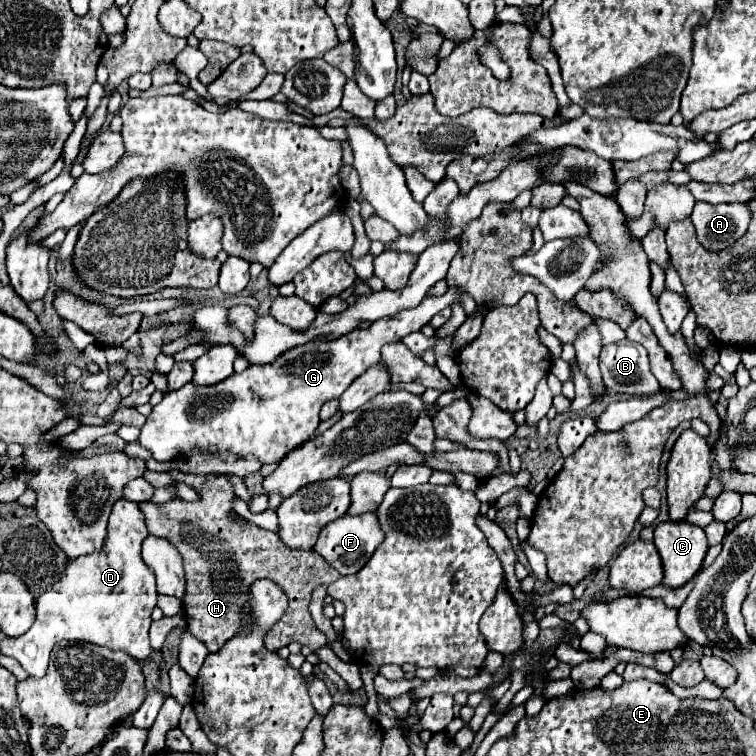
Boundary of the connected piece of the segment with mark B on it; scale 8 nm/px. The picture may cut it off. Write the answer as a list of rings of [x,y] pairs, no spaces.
[[[620,340],[616,344],[604,346],[600,352],[600,370],[608,392],[630,394],[638,398],[654,396],[660,392],[660,384],[656,382],[648,354],[644,346]]]

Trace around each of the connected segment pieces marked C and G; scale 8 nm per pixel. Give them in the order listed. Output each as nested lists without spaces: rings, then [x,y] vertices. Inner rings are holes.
[[[666,520],[666,522],[660,522],[656,528],[654,528],[654,544],[660,552],[660,558],[662,558],[662,564],[664,564],[664,580],[662,584],[670,586],[670,588],[680,588],[684,586],[702,566],[702,560],[708,552],[708,542],[706,542],[706,534],[700,526],[694,526],[686,520]]]
[[[448,290],[440,298],[424,298],[416,308],[402,310],[400,314],[376,320],[370,324],[370,328],[356,328],[340,338],[316,338],[304,346],[294,346],[270,364],[252,364],[244,372],[234,372],[224,382],[216,382],[212,386],[196,386],[194,382],[188,382],[180,390],[168,392],[164,400],[152,408],[150,416],[146,418],[146,424],[142,426],[138,442],[148,448],[154,460],[158,462],[170,462],[180,458],[186,460],[194,454],[236,454],[240,458],[256,456],[262,464],[278,462],[288,450],[292,450],[292,446],[306,442],[316,432],[320,424],[322,404],[332,398],[340,398],[354,378],[358,378],[364,370],[368,370],[368,366],[374,366],[380,360],[382,344],[398,342],[404,336],[420,330],[430,322],[434,314],[450,306],[456,296],[458,292]]]

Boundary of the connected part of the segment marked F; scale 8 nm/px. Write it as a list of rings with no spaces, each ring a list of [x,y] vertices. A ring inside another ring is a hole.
[[[376,514],[342,516],[322,528],[314,550],[340,574],[356,574],[368,562],[368,558],[372,556],[372,550],[376,550],[376,546],[380,544],[380,538],[384,538],[384,534],[380,534]]]

